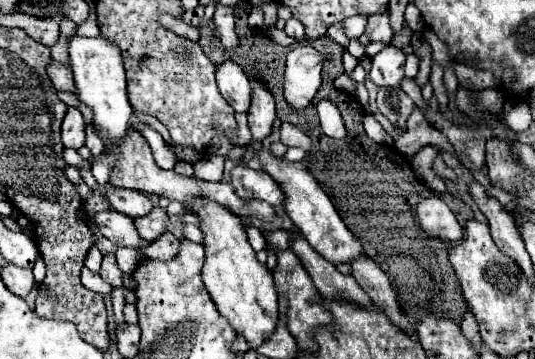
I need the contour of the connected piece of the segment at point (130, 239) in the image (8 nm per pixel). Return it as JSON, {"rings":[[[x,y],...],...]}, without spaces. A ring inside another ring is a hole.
{"rings":[[[80,210],[80,218],[94,224],[100,230],[100,234],[104,238],[108,238],[110,242],[114,242],[118,246],[134,248],[138,252],[138,260],[146,258],[140,250],[140,236],[134,228],[134,220],[128,218],[126,214],[120,214],[116,210],[102,210],[102,212],[96,212],[92,218],[88,218],[88,214],[84,210]]]}

